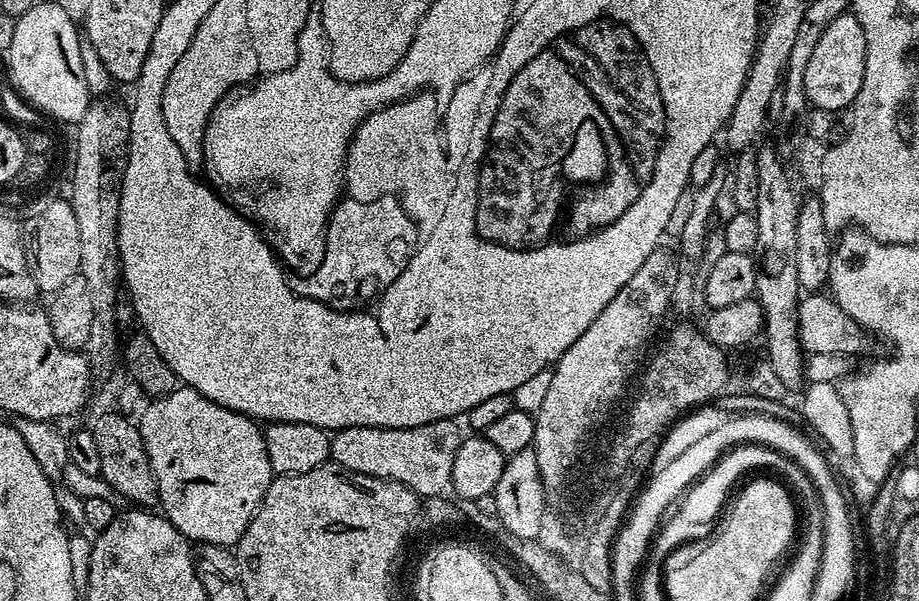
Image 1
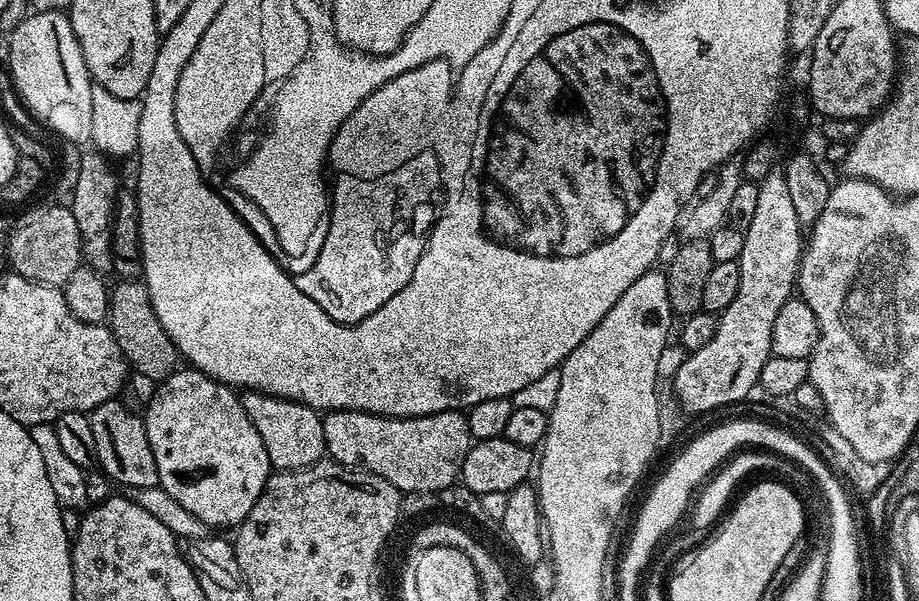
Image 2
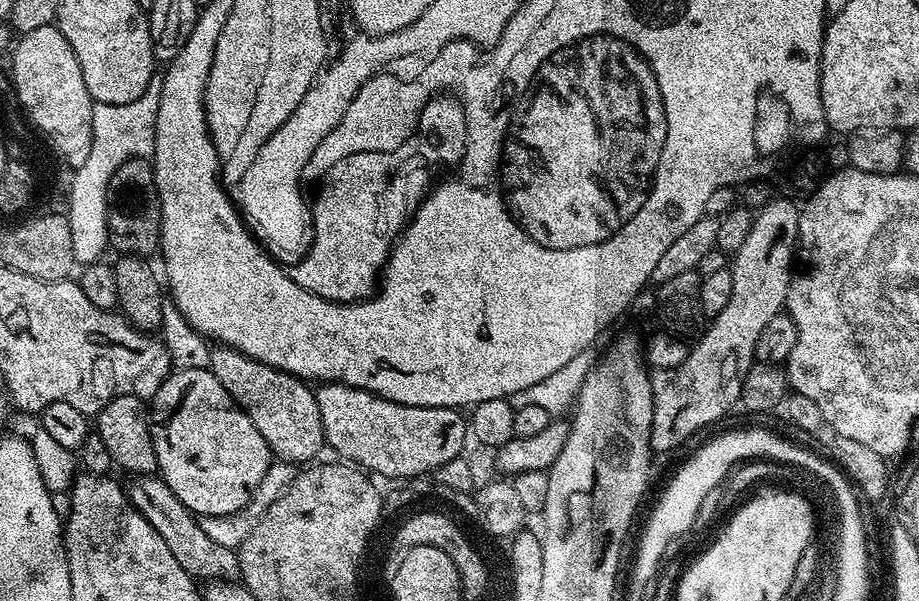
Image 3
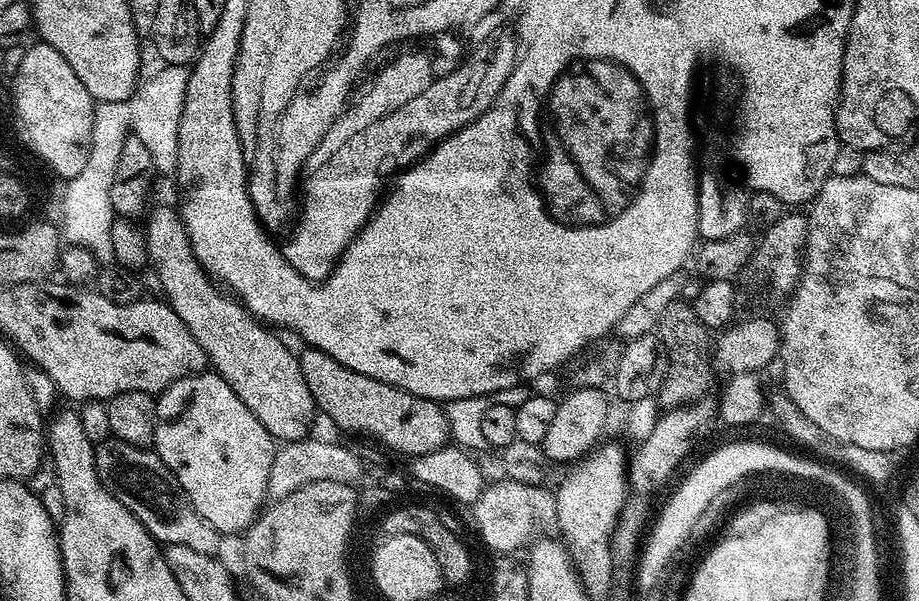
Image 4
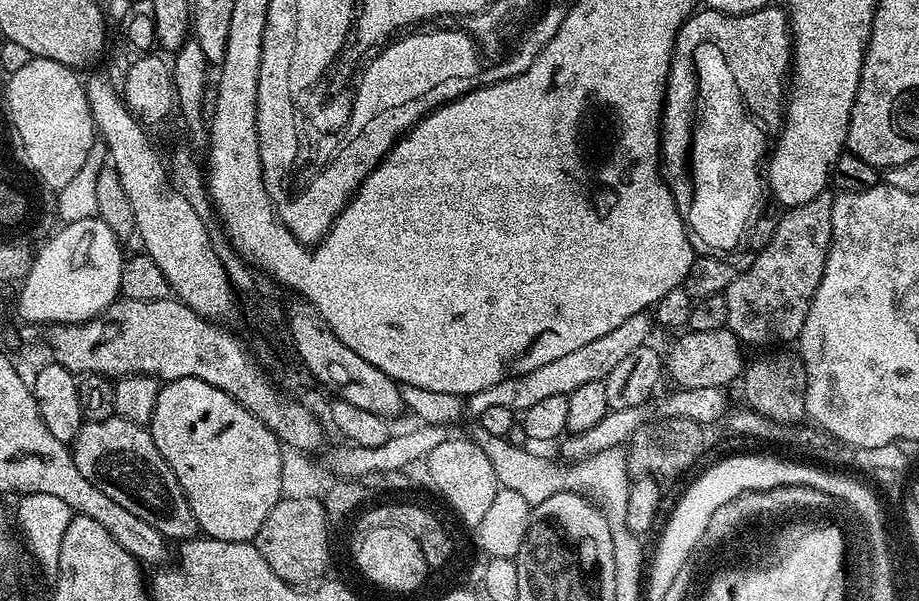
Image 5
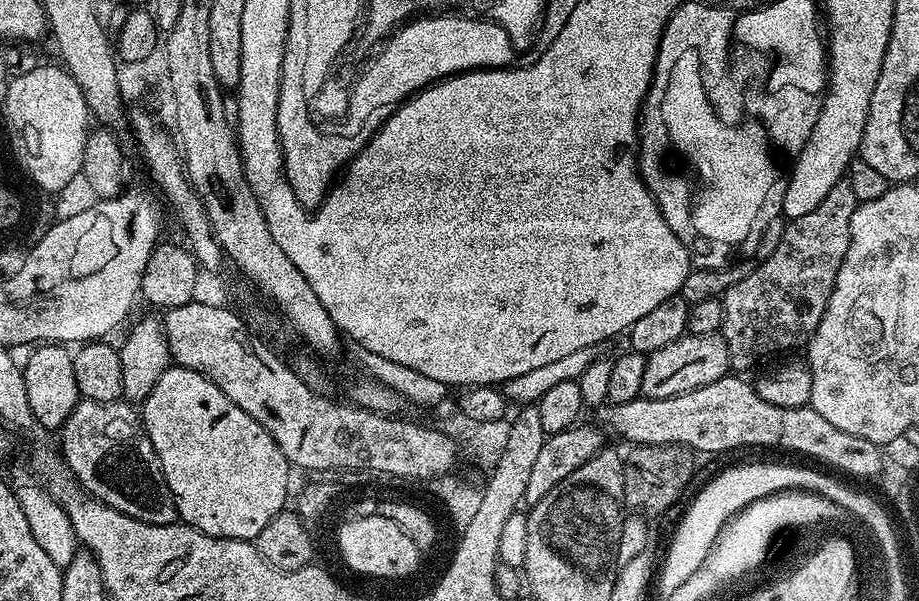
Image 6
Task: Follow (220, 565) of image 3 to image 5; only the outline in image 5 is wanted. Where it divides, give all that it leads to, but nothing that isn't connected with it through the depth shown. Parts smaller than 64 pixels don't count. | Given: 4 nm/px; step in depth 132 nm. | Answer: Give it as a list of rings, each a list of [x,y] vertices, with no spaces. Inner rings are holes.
[[[117,415],[102,422],[87,421],[80,425],[70,451],[74,466],[78,466],[78,474],[82,474],[86,482],[98,486],[106,498],[114,498],[118,506],[130,510],[134,518],[150,522],[154,530],[172,542],[183,542],[197,535],[196,519],[190,510],[190,502],[174,470],[170,470],[166,458],[158,454],[158,446],[154,446],[152,433],[145,425],[135,424]]]

